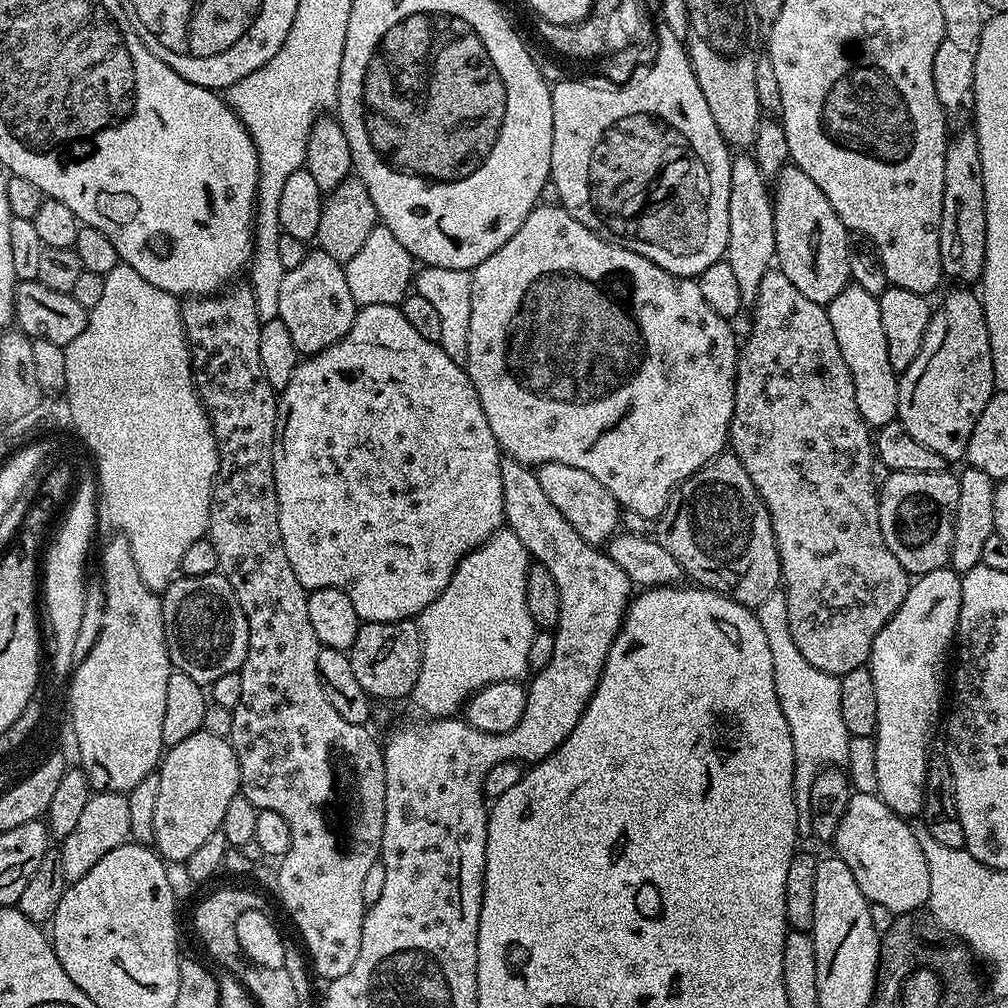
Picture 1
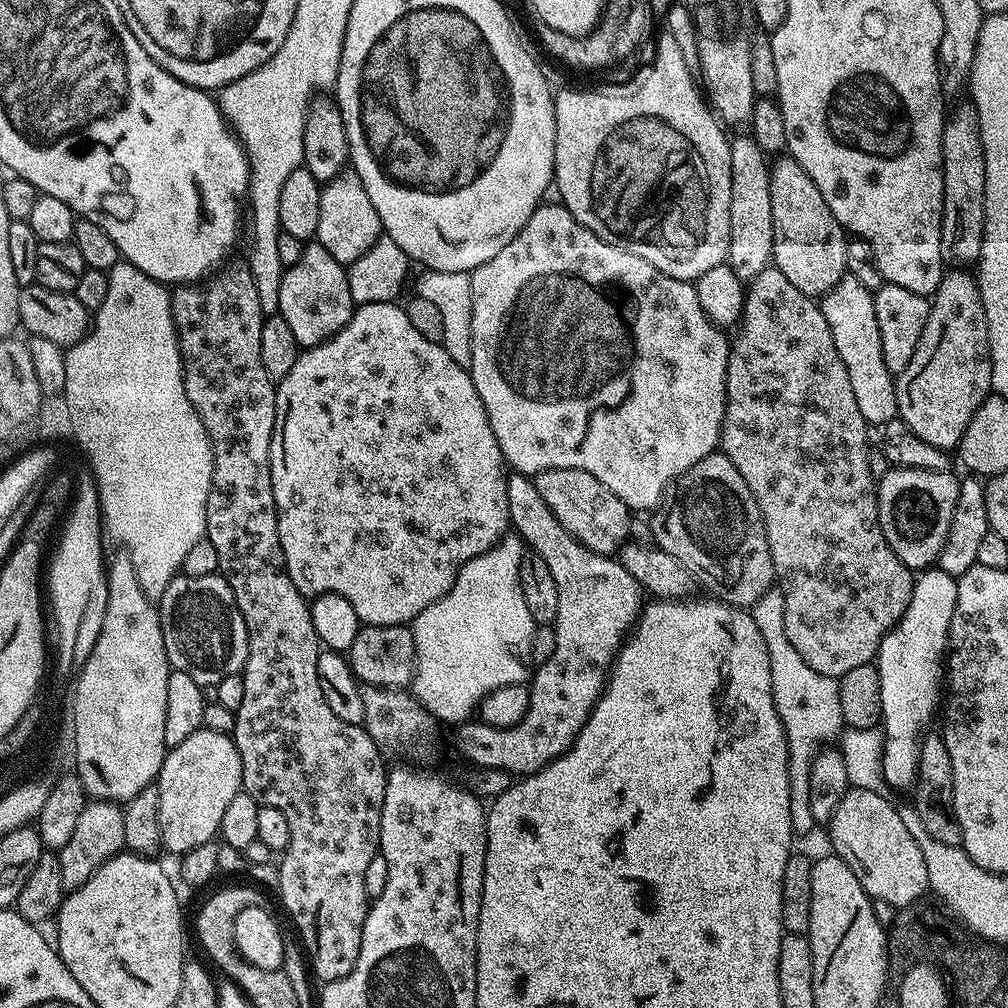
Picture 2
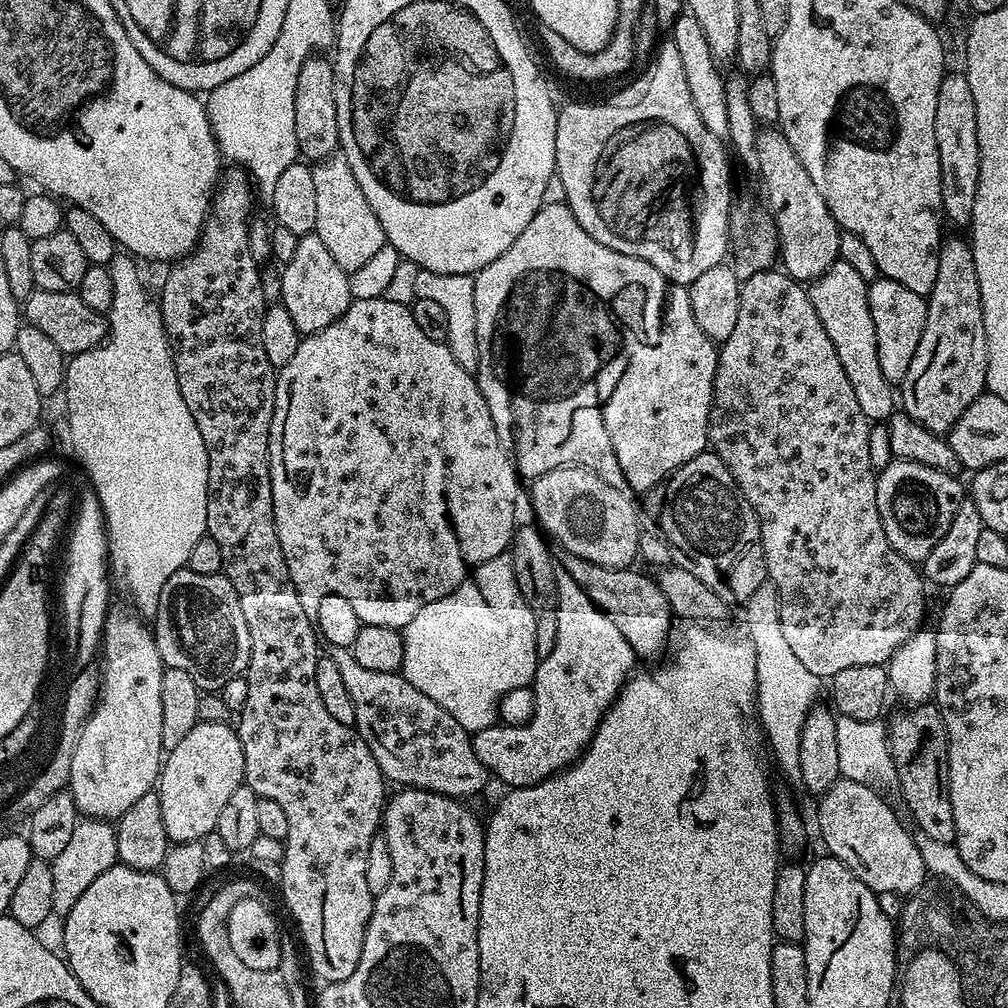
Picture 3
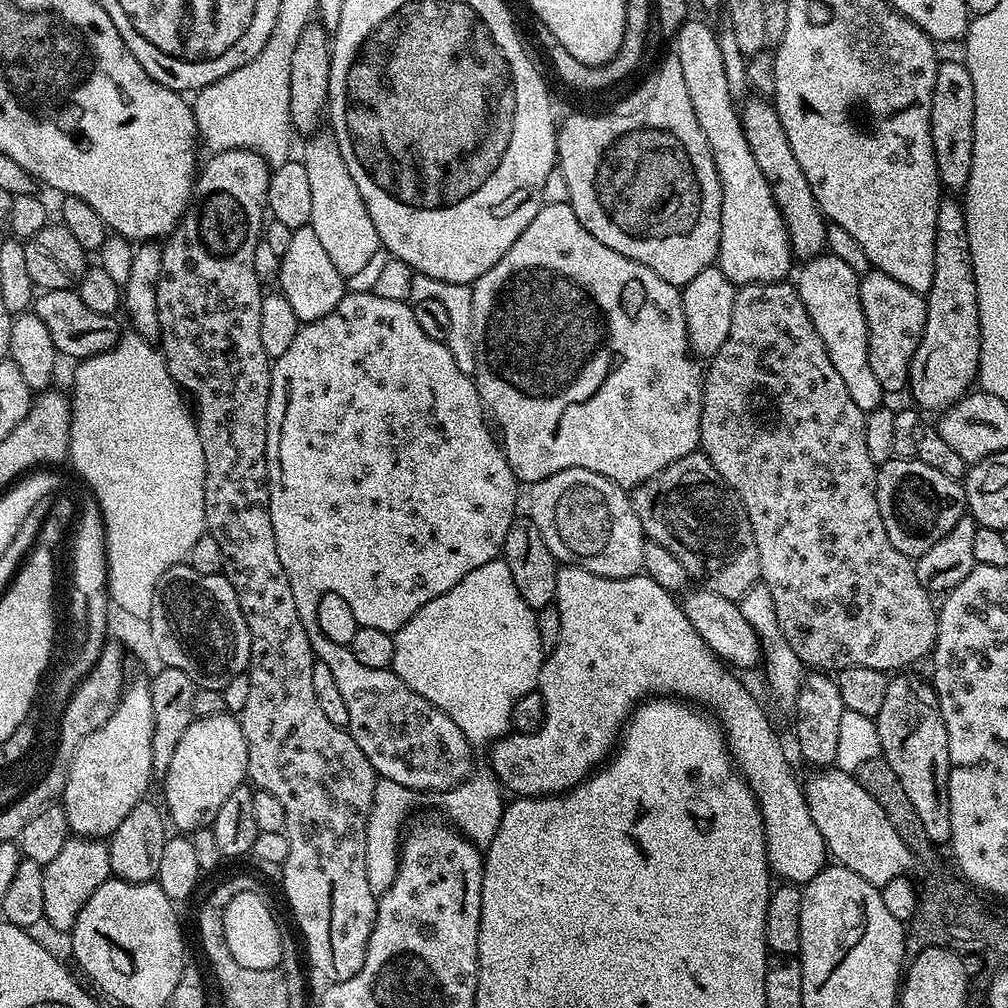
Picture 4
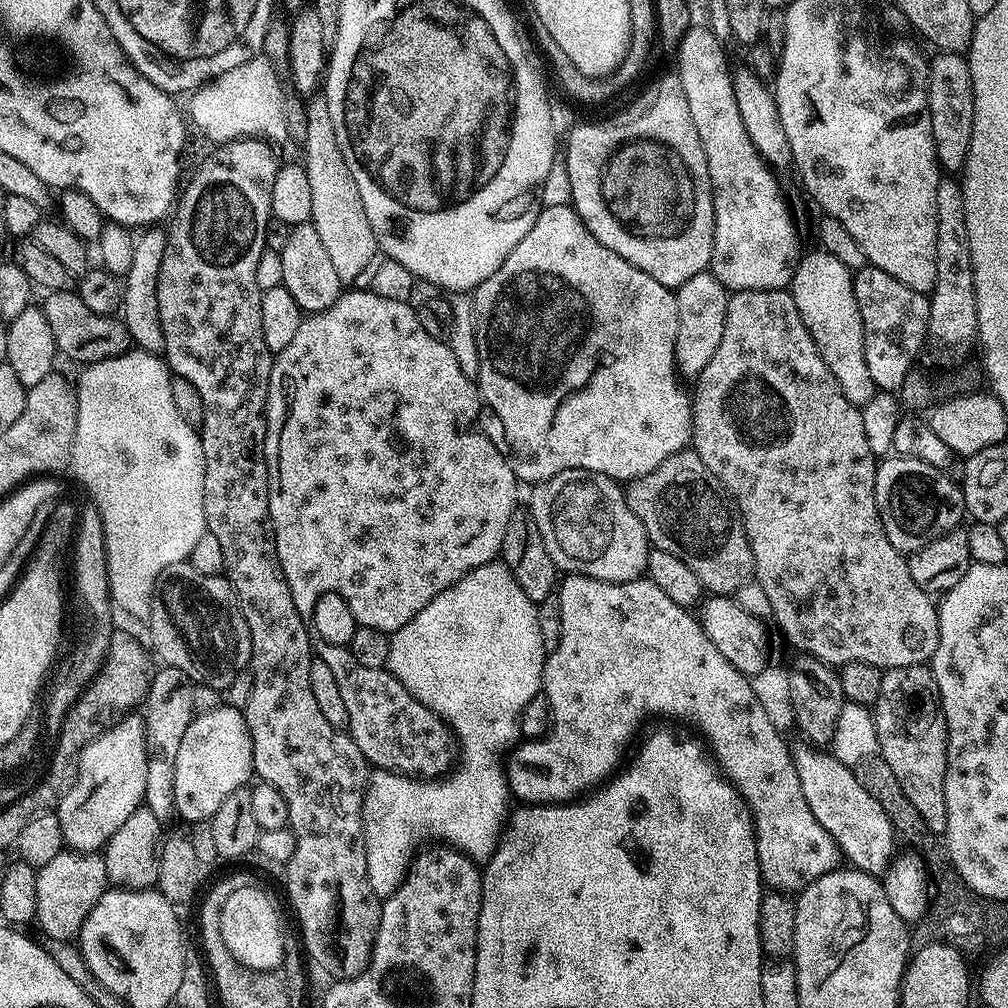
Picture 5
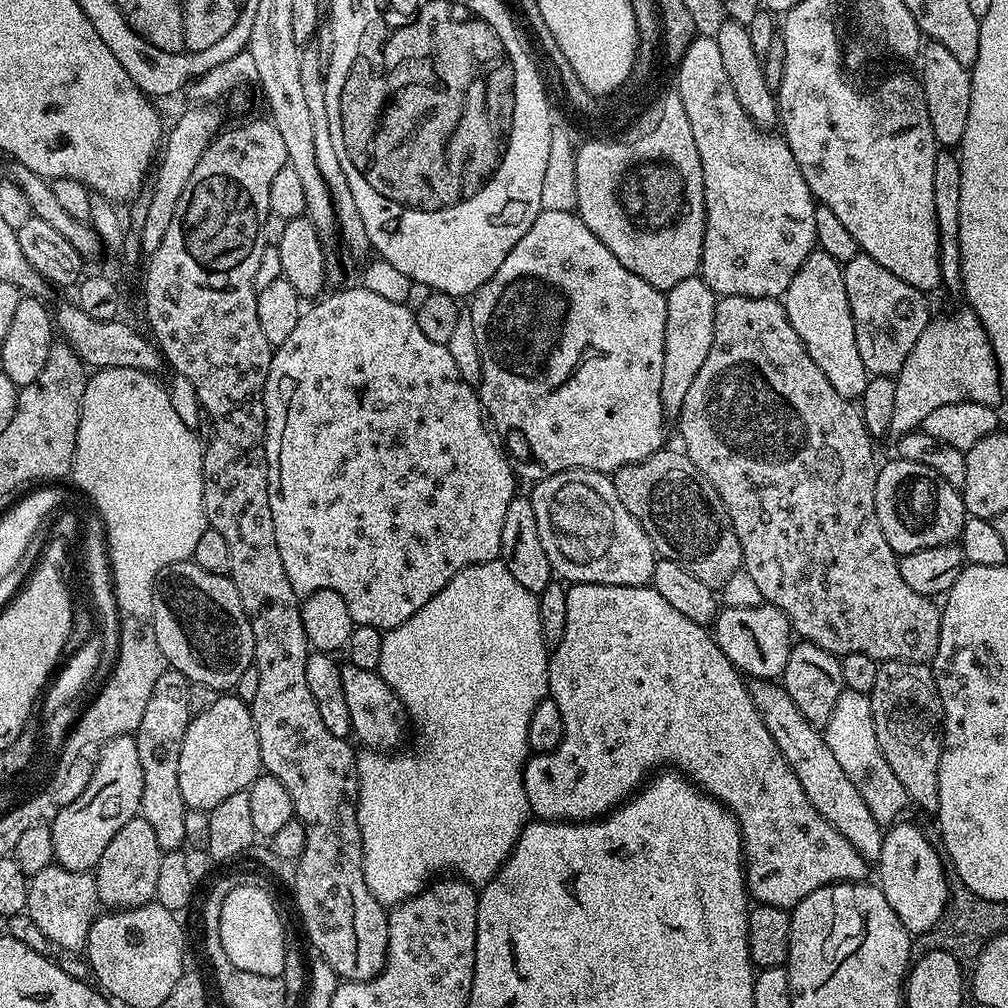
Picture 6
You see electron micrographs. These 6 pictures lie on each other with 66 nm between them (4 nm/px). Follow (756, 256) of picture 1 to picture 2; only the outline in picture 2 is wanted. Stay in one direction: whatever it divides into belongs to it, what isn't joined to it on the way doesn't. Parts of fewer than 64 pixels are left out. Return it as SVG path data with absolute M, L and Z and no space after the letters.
M751 134L732 136L730 140L730 174L732 193L730 194L730 246L726 263L732 267L739 280L750 282L762 269L772 264L772 215L770 214L769 157L758 146Z

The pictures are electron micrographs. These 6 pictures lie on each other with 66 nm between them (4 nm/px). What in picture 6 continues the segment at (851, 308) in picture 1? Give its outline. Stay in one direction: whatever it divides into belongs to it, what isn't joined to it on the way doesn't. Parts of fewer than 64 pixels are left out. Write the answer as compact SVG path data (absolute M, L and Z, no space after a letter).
M819 250L813 252L802 262L794 282L785 290L782 303L794 334L802 338L810 358L818 362L818 370L826 374L830 386L847 400L861 399L868 385L870 374L862 366L858 355L858 342L854 338L854 318L850 314L850 302L846 298L846 282L841 261L830 258L830 254Z

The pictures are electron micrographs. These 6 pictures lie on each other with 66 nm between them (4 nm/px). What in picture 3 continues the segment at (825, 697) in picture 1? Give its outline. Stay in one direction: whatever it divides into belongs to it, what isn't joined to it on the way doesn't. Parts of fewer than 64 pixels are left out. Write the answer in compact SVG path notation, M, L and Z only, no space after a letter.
M765 582L750 594L750 598L742 605L744 612L744 628L746 638L751 641L756 651L756 692L758 703L758 720L762 725L763 735L766 737L766 744L772 747L772 752L776 755L776 760L780 763L780 768L789 776L793 782L800 779L800 735L806 722L806 718L812 713L812 709L817 707L820 696L821 677L810 674L806 666L802 666L802 661L790 654L790 645L786 643L786 637L782 634L782 622L780 621L780 599L778 590L771 582Z

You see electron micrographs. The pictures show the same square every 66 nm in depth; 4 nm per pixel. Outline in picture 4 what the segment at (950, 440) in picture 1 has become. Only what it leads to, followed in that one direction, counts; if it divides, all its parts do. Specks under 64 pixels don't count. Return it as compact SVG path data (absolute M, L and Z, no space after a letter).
M941 199L938 206L938 222L934 230L934 282L926 294L926 326L910 369L911 403L925 414L943 413L954 402L967 396L977 383L980 370L980 315L978 314L978 290L974 282L974 266L970 258L970 234L966 234L964 205L959 199Z

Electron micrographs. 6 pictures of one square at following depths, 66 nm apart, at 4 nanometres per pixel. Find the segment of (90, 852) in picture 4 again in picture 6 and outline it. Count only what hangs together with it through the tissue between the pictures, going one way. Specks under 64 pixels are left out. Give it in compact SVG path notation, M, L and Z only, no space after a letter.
M49 866L28 881L26 913L37 923L38 929L42 930L52 946L65 948L63 951L68 954L79 953L87 945L90 926L98 915L99 904L96 877L92 872L71 872L59 866Z

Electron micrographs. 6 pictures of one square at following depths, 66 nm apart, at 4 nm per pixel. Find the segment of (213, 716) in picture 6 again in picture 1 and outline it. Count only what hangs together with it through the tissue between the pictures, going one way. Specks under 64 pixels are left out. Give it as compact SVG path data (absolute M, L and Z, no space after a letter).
M201 730L171 745L163 753L158 771L160 785L158 806L154 806L154 848L165 861L187 862L206 838L220 831L222 818L226 818L226 806L230 806L240 790L240 767L225 737Z

